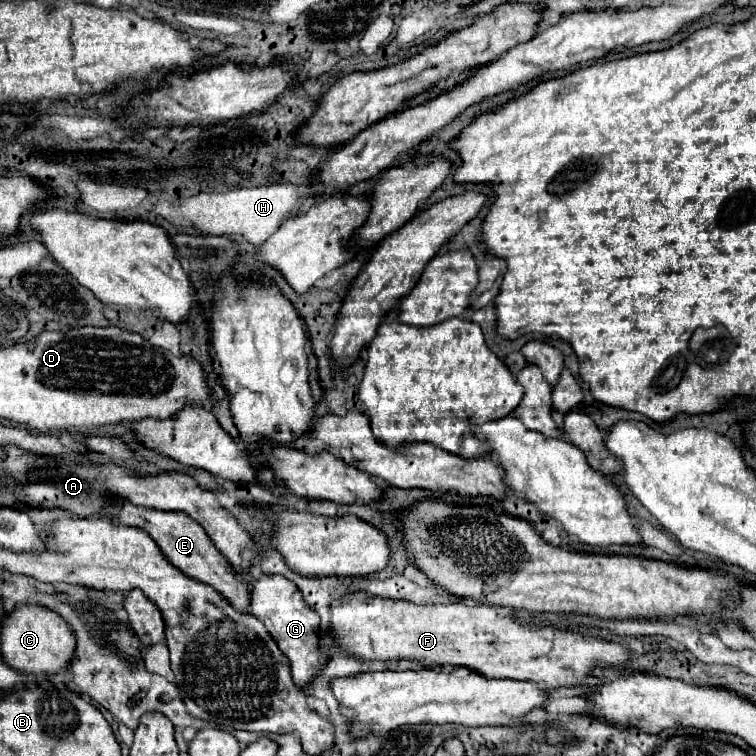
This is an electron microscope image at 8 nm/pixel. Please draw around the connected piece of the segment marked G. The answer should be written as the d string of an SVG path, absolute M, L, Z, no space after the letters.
M241 572L241 576L253 586L253 598L251 598L253 616L267 626L267 630L279 644L281 652L291 660L291 674L295 684L299 688L311 684L311 680L323 672L325 664L331 658L319 648L321 618L303 600L303 596L299 594L299 588L291 580L283 576L261 576L261 580L255 580L249 572Z

